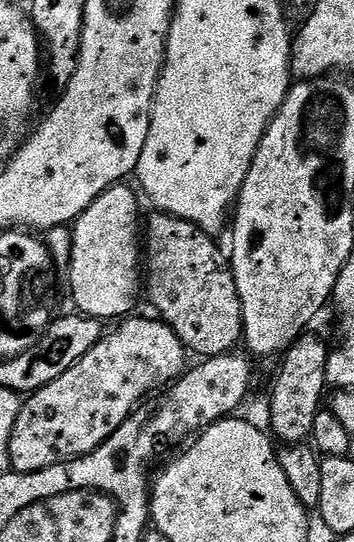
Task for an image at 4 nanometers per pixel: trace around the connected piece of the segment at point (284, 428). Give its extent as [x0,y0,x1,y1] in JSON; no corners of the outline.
[268,335,330,446]

